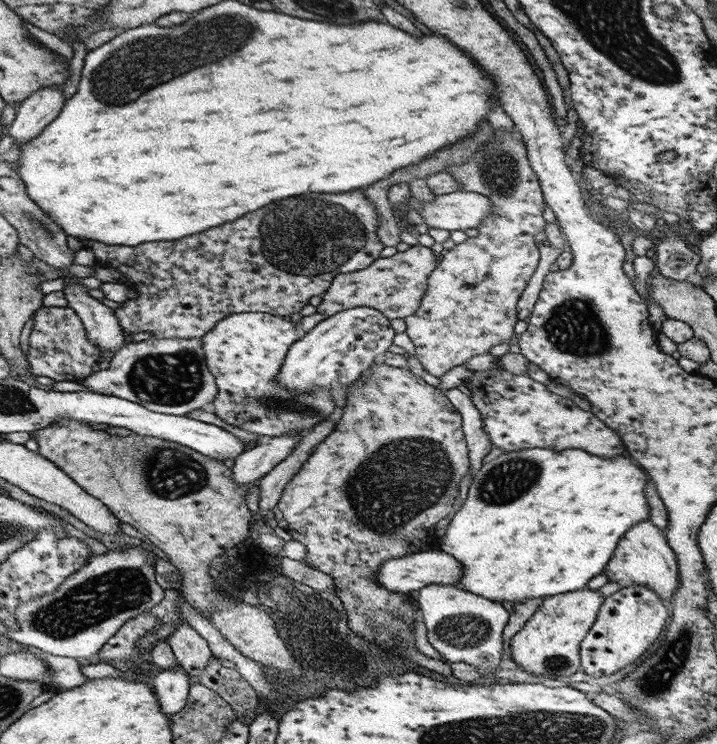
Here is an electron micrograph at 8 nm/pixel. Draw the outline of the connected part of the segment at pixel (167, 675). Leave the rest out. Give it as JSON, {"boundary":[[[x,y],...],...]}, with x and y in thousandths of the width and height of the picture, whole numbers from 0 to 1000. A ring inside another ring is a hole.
{"boundary":[[[251,892],[234,901],[229,899],[215,909],[213,933],[220,940],[225,957],[232,964],[240,964],[257,953],[271,915],[272,913],[265,906],[259,906],[259,901]]]}

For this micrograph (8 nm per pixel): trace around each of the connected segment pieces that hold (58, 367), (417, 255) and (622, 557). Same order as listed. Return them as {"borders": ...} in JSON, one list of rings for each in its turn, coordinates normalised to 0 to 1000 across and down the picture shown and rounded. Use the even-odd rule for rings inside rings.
{"borders":[[[[59,411],[47,419],[46,441],[40,453],[38,477],[42,501],[47,505],[68,505],[77,512],[112,513],[128,500],[128,492],[141,484],[141,472],[123,456],[120,440],[106,418],[98,413]]],[[[579,329],[544,347],[527,347],[505,363],[474,368],[464,375],[463,383],[450,395],[449,405],[442,411],[442,421],[460,426],[498,411],[517,411],[544,430],[565,429],[586,413],[587,401],[597,386],[597,374],[603,364],[608,363],[608,351],[603,333]]],[[[904,696],[881,707],[881,712],[876,712],[876,718],[862,728],[862,737],[849,750],[838,774],[845,770],[851,781],[861,782],[866,789],[901,786],[918,797],[926,813],[934,815],[940,794],[948,789],[946,762],[941,742],[934,737],[927,715]]]]}

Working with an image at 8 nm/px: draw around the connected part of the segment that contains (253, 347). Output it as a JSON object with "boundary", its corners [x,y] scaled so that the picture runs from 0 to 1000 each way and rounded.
{"boundary":[[[365,419],[322,422],[301,433],[279,454],[286,487],[303,516],[304,530],[298,556],[321,573],[332,573],[365,587],[382,589],[393,583],[431,581],[441,570],[456,565],[469,552],[460,520],[432,528],[407,530],[385,512],[396,491],[402,470],[416,449],[403,427]]]}

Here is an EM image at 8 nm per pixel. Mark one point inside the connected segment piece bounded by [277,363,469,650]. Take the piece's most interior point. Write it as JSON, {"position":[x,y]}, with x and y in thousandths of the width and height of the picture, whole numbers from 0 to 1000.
{"position":[523,656]}

